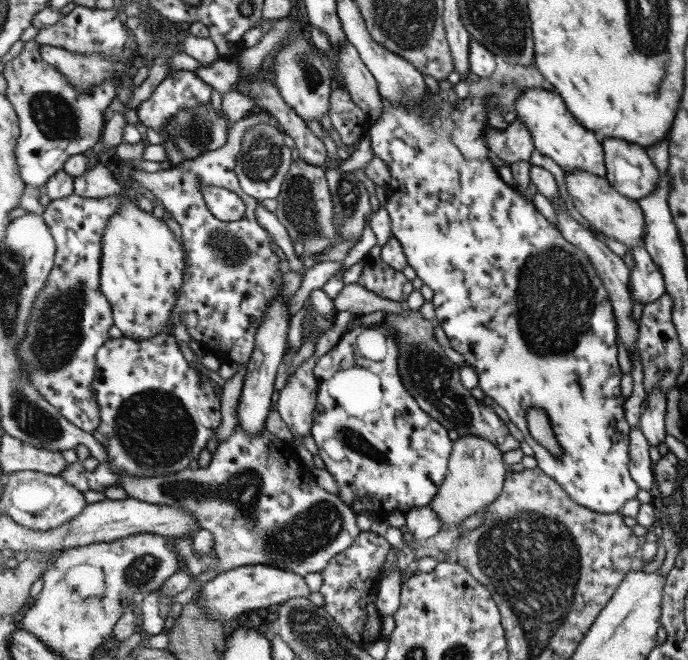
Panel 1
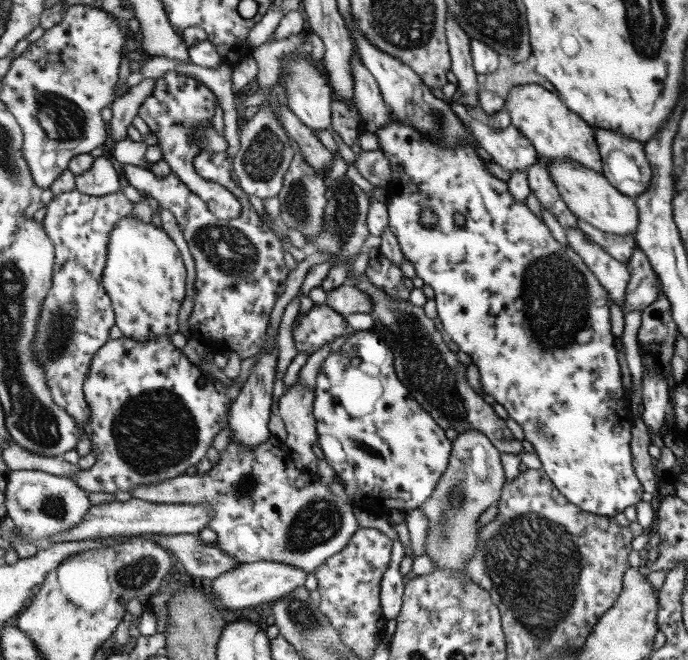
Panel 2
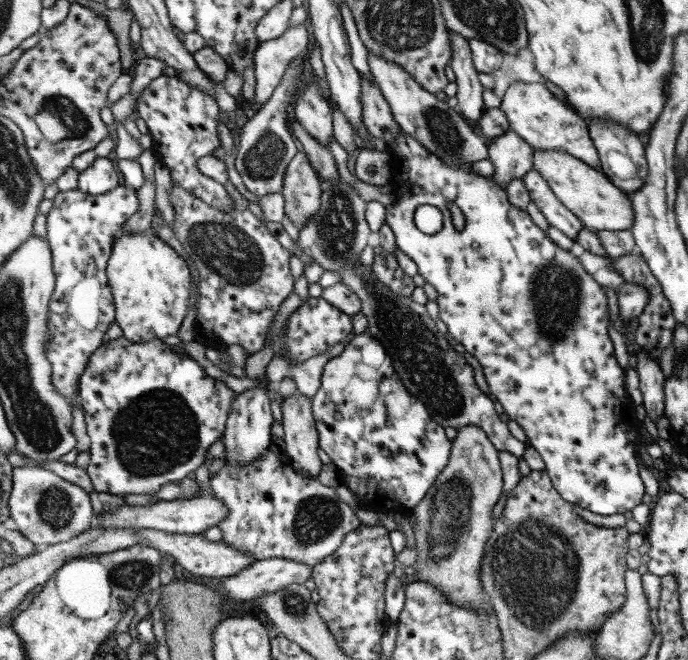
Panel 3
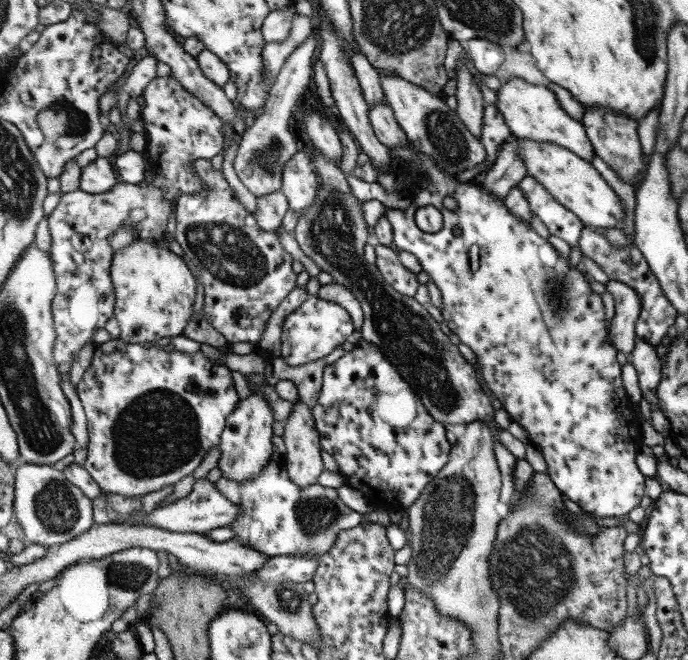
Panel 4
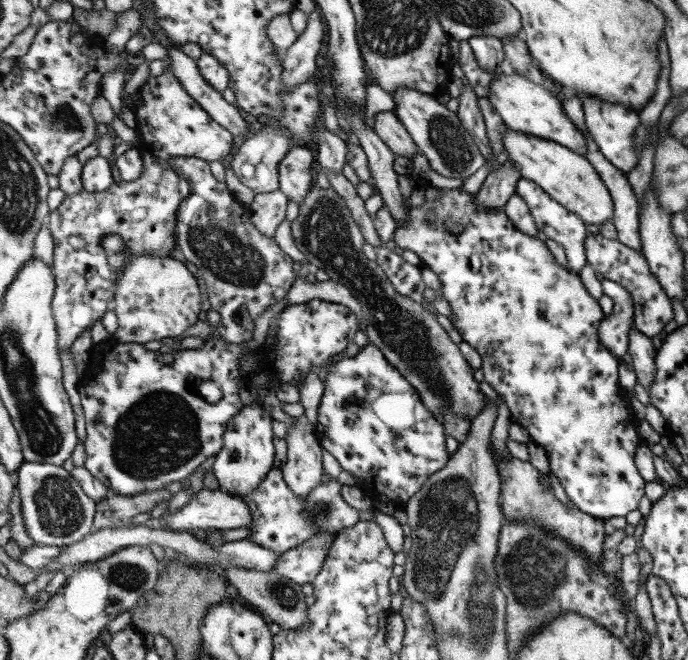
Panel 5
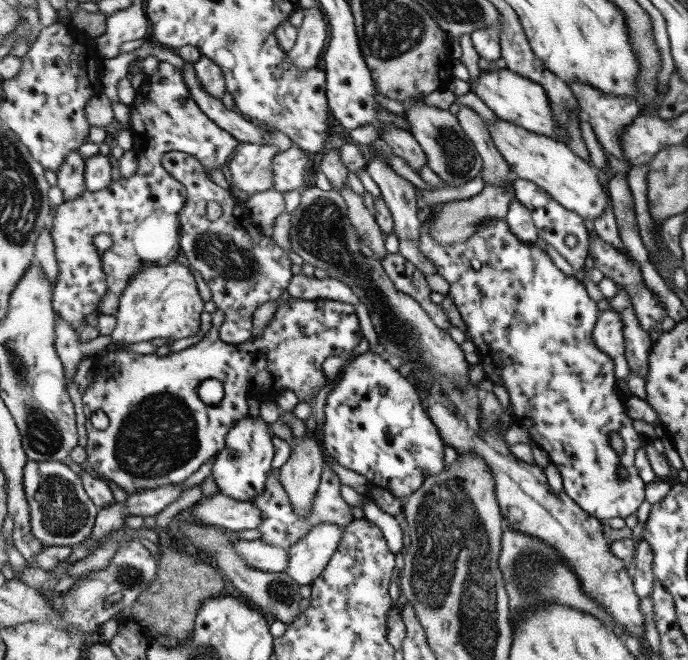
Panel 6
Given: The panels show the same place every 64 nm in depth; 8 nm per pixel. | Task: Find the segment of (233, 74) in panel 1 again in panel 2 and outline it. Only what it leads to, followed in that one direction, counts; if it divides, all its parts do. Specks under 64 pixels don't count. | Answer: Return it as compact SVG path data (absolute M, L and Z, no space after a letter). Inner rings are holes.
M183 63L179 64L175 73L179 75L191 76L199 79L203 84L208 85L216 93L218 102L223 110L225 125L223 126L224 138L227 140L227 158L229 161L236 157L240 149L240 128L242 121L237 113L236 92L233 90L233 71L235 66L229 63L223 63L219 68L203 68L197 64Z

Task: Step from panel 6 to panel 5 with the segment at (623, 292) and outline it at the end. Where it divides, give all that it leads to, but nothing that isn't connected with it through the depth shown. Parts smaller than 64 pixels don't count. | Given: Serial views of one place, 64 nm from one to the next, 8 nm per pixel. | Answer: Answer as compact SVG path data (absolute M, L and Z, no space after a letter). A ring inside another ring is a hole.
M633 327L629 333L630 345L629 354L632 360L632 367L636 370L638 382L645 387L649 393L651 385L655 380L656 354L655 342L637 327Z

